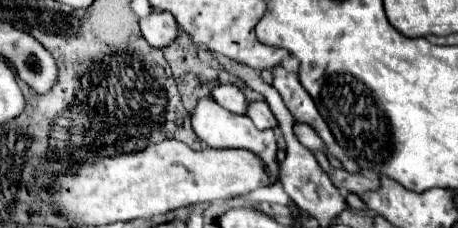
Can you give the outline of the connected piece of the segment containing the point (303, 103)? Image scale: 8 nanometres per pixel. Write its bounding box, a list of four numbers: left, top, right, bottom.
[273,66,355,170]

